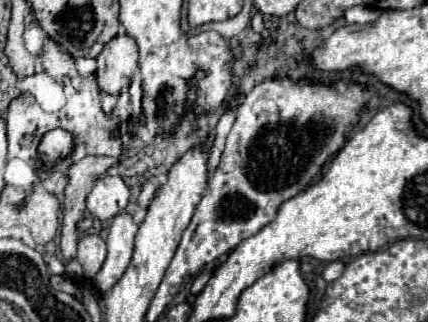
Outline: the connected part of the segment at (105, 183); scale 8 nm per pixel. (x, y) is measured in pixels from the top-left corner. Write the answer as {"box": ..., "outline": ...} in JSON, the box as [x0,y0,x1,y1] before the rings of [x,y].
{"box":[87,176,129,220],"outline":[[[103,176],[95,182],[87,196],[87,210],[99,218],[109,220],[125,210],[129,202],[129,188],[121,176]]]}

